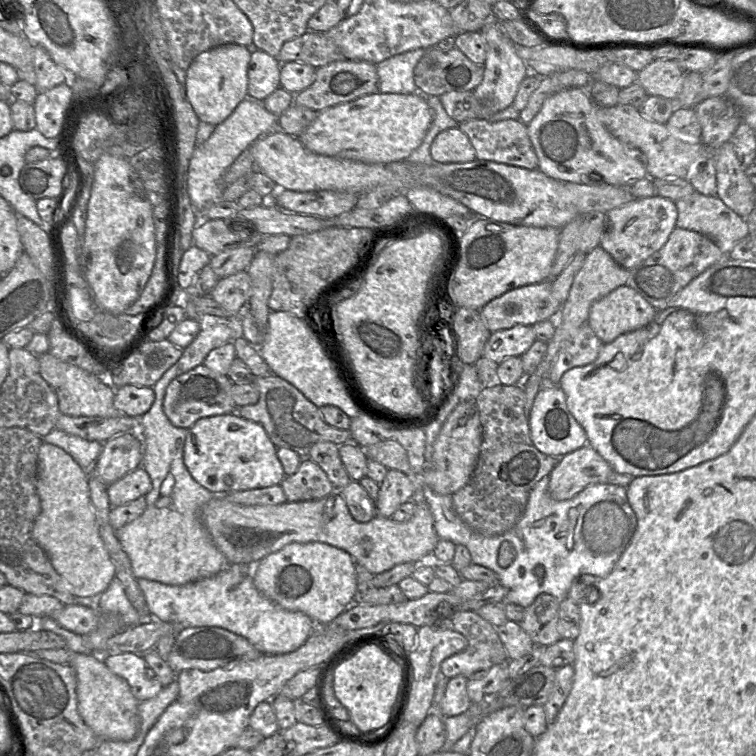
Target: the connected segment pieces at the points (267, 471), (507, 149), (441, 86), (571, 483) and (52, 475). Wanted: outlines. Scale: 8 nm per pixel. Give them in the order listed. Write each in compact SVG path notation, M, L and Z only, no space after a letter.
M236 412L202 417L188 428L183 460L193 479L215 495L280 485L286 477L277 457L277 447L272 443L263 426L242 418Z
M476 118L459 123L458 128L470 139L476 153L476 159L494 161L529 170L538 169L538 158L528 135L527 125L520 120L501 120L490 122Z
M456 46L442 51L428 48L414 69L414 81L424 96L449 91L473 91L483 80L484 66L472 62Z
M585 445L559 458L549 475L549 494L557 501L568 500L589 485L607 483L612 473L609 463Z
M43 442L38 452L37 492L40 497L41 512L33 526L34 540L46 552L54 569L74 596L97 599L115 578L116 569L98 531L90 500L88 472L62 448Z

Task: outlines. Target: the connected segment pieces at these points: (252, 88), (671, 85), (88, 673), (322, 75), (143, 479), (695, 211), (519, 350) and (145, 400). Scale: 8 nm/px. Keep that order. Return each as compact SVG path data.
M257 50L251 54L248 64L247 98L263 101L280 87L279 60L268 53Z
M654 60L638 72L637 83L649 96L675 101L681 93L685 73L676 60Z
M70 652L70 664L76 673L78 712L100 740L130 741L140 730L139 701L127 681L114 674L98 654Z
M339 60L316 68L314 82L295 94L294 103L320 112L323 109L376 92L378 92L376 64L366 61Z
M138 467L121 479L107 486L112 507L125 505L145 496L152 488L150 476L143 467Z
M697 191L675 201L678 209L676 227L699 232L710 237L720 250L728 255L733 247L750 234L748 222L725 203L714 196L705 196Z
M517 324L508 329L494 331L484 346L483 357L497 364L510 357L521 357L535 340L532 325Z
M124 385L115 388L113 404L122 414L140 418L155 399L152 387Z

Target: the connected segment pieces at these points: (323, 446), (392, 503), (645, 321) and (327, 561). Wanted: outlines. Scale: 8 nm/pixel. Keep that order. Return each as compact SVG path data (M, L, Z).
M317 442L308 456L327 474L336 490L346 487L352 480L339 455L339 445L333 442Z
M389 469L380 484L375 506L378 515L392 518L398 507L413 499L415 486L412 480L403 472Z
M622 285L591 305L588 325L605 344L648 325L656 312L636 290Z
M322 542L290 543L269 554L253 566L255 587L283 609L298 611L309 616L317 626L326 626L340 616L351 604L357 590L356 563L343 549Z

